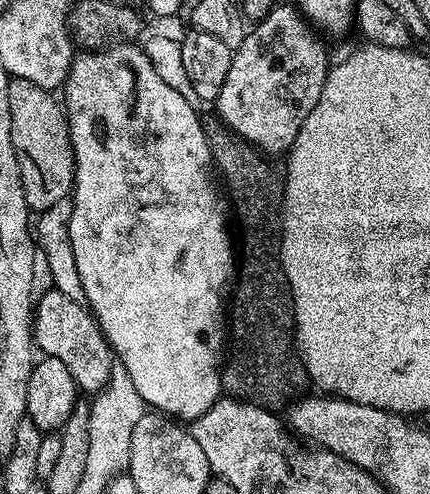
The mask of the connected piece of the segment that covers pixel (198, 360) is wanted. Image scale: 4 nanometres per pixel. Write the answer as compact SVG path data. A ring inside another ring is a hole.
M119 43L106 51L83 51L80 57L78 54L72 60L71 69L67 72L67 80L61 89L61 93L64 93L61 101L65 106L67 125L71 128L71 146L75 156L75 184L73 192L69 197L71 218L67 224L67 240L71 242L77 275L81 275L81 287L85 291L85 304L91 310L95 320L98 321L99 330L103 333L103 338L110 346L112 354L117 358L118 364L123 365L125 371L129 371L129 379L133 379L133 387L137 387L137 395L141 395L144 406L150 407L152 410L158 411L172 419L178 419L180 422L190 423L201 415L205 415L205 411L209 411L209 407L213 407L213 403L218 401L221 396L221 366L225 360L225 306L229 301L229 286L232 284L233 274L237 269L237 261L236 258L235 261L231 258L231 233L227 230L227 213L223 210L223 201L219 198L218 191L215 190L216 178L213 176L211 142L207 140L207 129L205 125L199 122L198 116L200 114L197 110L189 107L189 103L185 103L185 99L181 95L177 95L177 91L173 91L173 87L169 87L169 83L165 83L165 79L161 79L161 75L153 67L153 63L149 59L146 48L139 46L138 49L137 46L138 44L135 43Z

